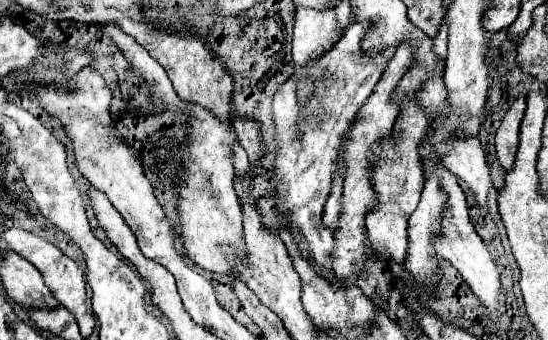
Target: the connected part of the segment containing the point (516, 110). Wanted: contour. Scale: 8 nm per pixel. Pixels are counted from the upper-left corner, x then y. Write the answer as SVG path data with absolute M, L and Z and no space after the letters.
M519 95L509 107L509 111L505 113L495 133L497 157L505 169L513 167L513 159L517 153L517 145L519 145L519 125L521 125L523 113L525 113L525 95Z

